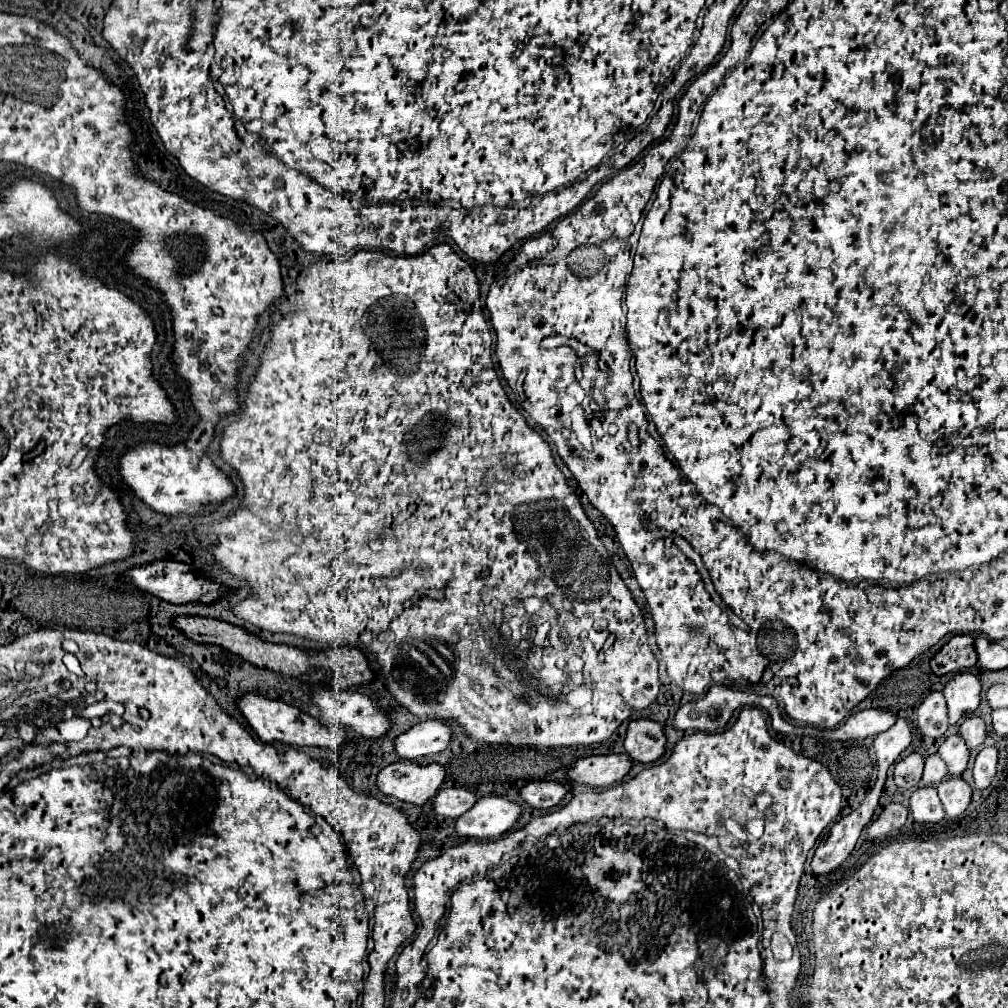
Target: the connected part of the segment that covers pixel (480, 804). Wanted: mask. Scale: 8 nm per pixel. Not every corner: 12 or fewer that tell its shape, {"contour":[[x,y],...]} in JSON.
{"contour":[[498,796],[456,820],[466,838],[492,840],[510,832],[524,808]]}

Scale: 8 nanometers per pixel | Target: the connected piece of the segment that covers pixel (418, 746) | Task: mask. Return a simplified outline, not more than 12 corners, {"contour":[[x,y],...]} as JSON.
{"contour":[[426,720],[396,738],[406,760],[444,752],[452,730]]}

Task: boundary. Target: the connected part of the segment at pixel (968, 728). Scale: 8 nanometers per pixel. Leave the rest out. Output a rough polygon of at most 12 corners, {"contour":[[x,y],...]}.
{"contour":[[978,716],[966,718],[960,734],[970,750],[986,740],[986,722]]}

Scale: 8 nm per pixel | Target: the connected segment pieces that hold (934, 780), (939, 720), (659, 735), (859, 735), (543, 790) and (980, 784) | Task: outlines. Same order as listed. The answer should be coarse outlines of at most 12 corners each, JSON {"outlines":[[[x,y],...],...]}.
{"outlines":[[[938,754],[926,758],[922,784],[936,786],[948,776]],[[930,692],[918,708],[918,730],[940,738],[948,730],[946,698]],[[632,720],[624,748],[636,762],[666,752],[664,728]],[[870,708],[852,714],[831,731],[835,741],[876,736],[896,716]],[[536,780],[520,790],[532,808],[554,808],[568,784]],[[982,748],[974,762],[976,788],[996,776],[998,750]]]}

